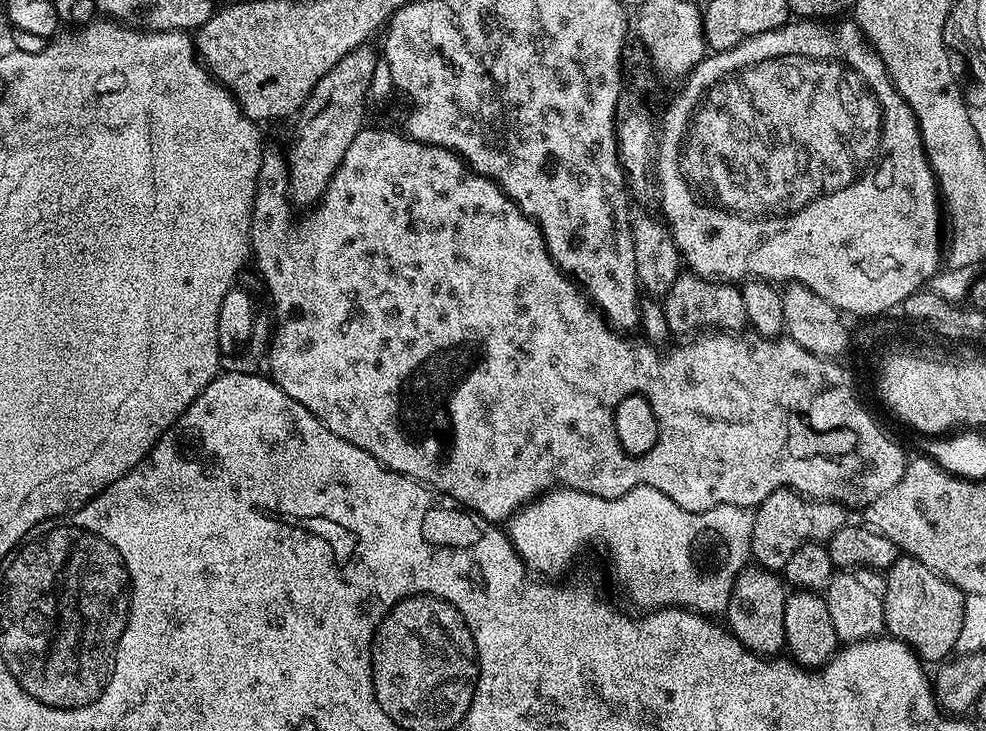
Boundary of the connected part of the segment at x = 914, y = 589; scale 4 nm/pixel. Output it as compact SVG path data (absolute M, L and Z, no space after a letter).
M897 555L886 570L885 620L887 635L910 645L921 661L944 662L956 652L958 633L962 630L965 593L930 566L912 556Z

